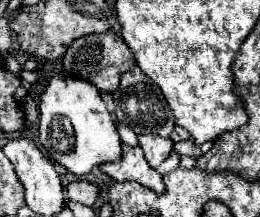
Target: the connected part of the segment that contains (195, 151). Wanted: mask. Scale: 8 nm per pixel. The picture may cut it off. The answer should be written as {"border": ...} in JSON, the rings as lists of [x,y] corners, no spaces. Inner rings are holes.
{"border":[[[184,140],[184,142],[174,144],[174,152],[176,152],[178,156],[192,156],[192,158],[196,158],[196,156],[202,154],[200,148],[198,148],[196,144],[192,144],[192,140]]]}

